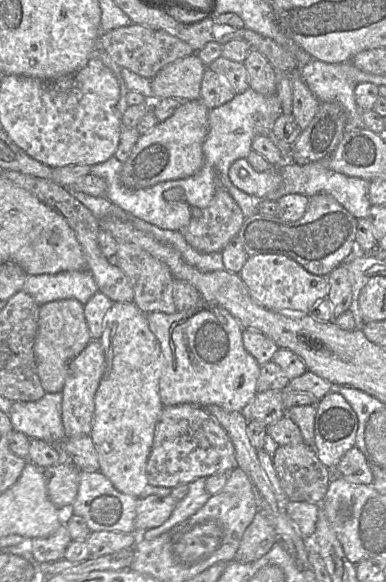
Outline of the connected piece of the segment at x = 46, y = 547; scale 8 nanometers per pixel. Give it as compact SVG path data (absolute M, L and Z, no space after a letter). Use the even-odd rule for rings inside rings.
M62 523L56 532L45 538L28 540L34 559L41 564L50 564L62 560L72 537L66 523Z

